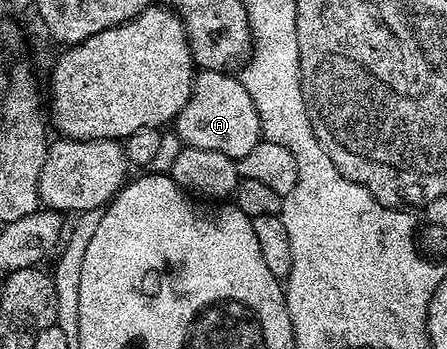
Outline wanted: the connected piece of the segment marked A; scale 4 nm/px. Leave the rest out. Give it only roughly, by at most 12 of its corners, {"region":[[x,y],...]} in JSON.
{"region":[[199,70],[174,120],[181,142],[235,161],[262,122],[241,78]]}

